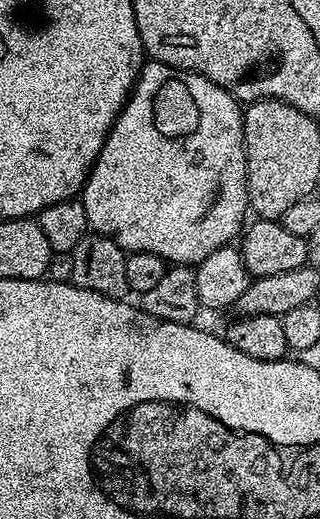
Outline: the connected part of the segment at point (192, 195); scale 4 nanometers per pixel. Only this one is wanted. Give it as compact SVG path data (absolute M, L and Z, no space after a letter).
M159 60L144 63L143 69L139 72L139 78L135 81L134 88L131 89L131 95L119 111L119 117L115 119L114 126L101 146L101 154L91 167L87 181L83 183L81 199L85 206L90 231L101 236L108 236L128 254L133 252L157 254L171 266L198 266L205 258L209 258L209 254L213 254L213 250L230 245L234 241L231 239L235 235L236 239L244 231L245 221L249 216L247 151L243 149L243 114L244 109L240 101L236 100L227 89L217 86L212 80L206 80L199 73L170 68L168 64L162 64Z

